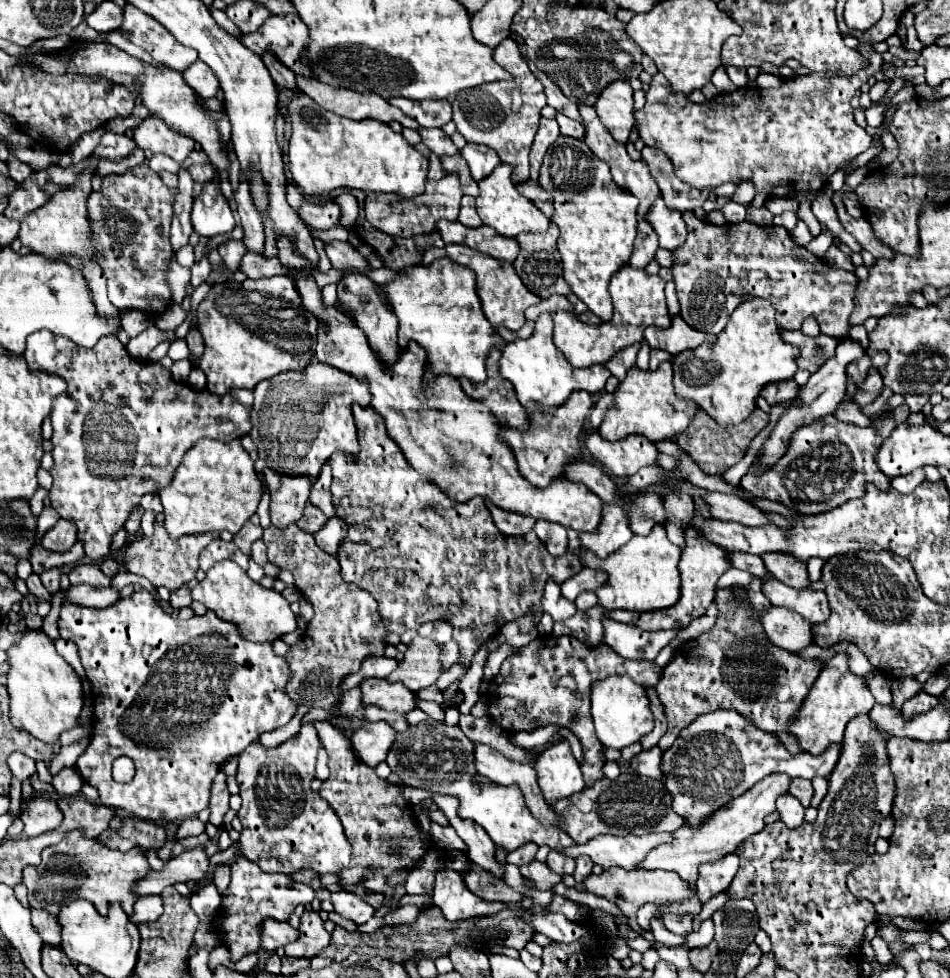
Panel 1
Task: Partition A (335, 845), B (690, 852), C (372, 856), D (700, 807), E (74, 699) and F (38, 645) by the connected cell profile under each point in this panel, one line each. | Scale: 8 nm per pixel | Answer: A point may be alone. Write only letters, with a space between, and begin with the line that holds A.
A
B
C
D
E F

